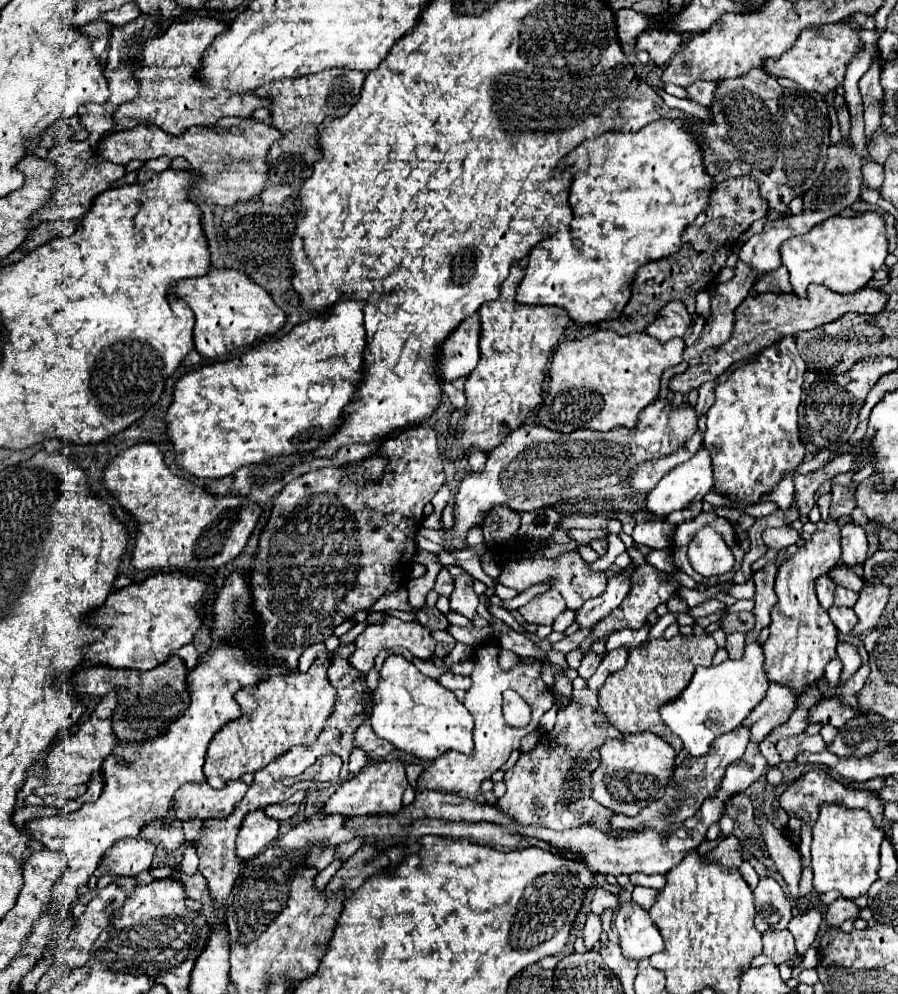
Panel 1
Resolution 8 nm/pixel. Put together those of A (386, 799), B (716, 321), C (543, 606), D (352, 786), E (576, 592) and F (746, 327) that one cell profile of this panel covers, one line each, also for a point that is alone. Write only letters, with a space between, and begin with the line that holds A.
A D
B
C
E
F

